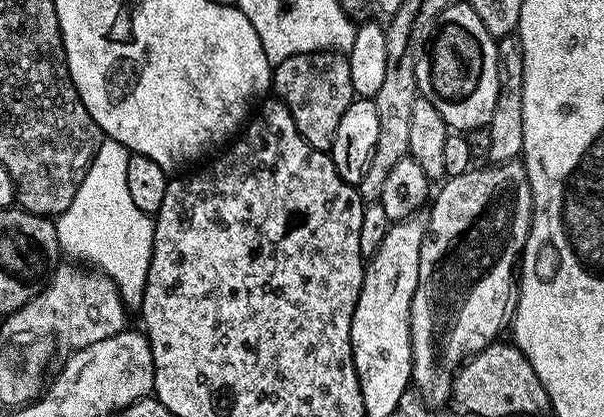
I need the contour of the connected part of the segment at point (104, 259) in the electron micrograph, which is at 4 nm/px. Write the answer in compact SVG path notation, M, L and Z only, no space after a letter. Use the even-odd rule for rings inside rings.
M106 138L99 143L94 151L90 164L86 167L84 178L76 190L76 198L72 198L72 206L64 210L57 217L58 246L67 257L81 262L86 266L93 266L97 271L109 276L118 288L122 301L127 309L134 310L142 303L142 291L148 282L148 266L152 262L154 249L154 220L151 213L137 208L128 195L128 158L132 153L120 142Z

